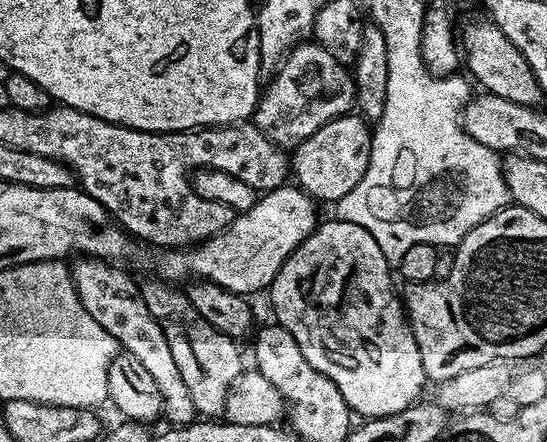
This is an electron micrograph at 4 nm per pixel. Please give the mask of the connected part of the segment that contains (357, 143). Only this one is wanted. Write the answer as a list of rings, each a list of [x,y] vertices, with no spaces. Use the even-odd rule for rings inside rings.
[[[354,112],[325,123],[325,127],[317,127],[309,139],[296,145],[289,157],[289,169],[293,181],[303,192],[308,193],[316,202],[340,201],[365,175],[369,167],[371,154],[372,126]]]

